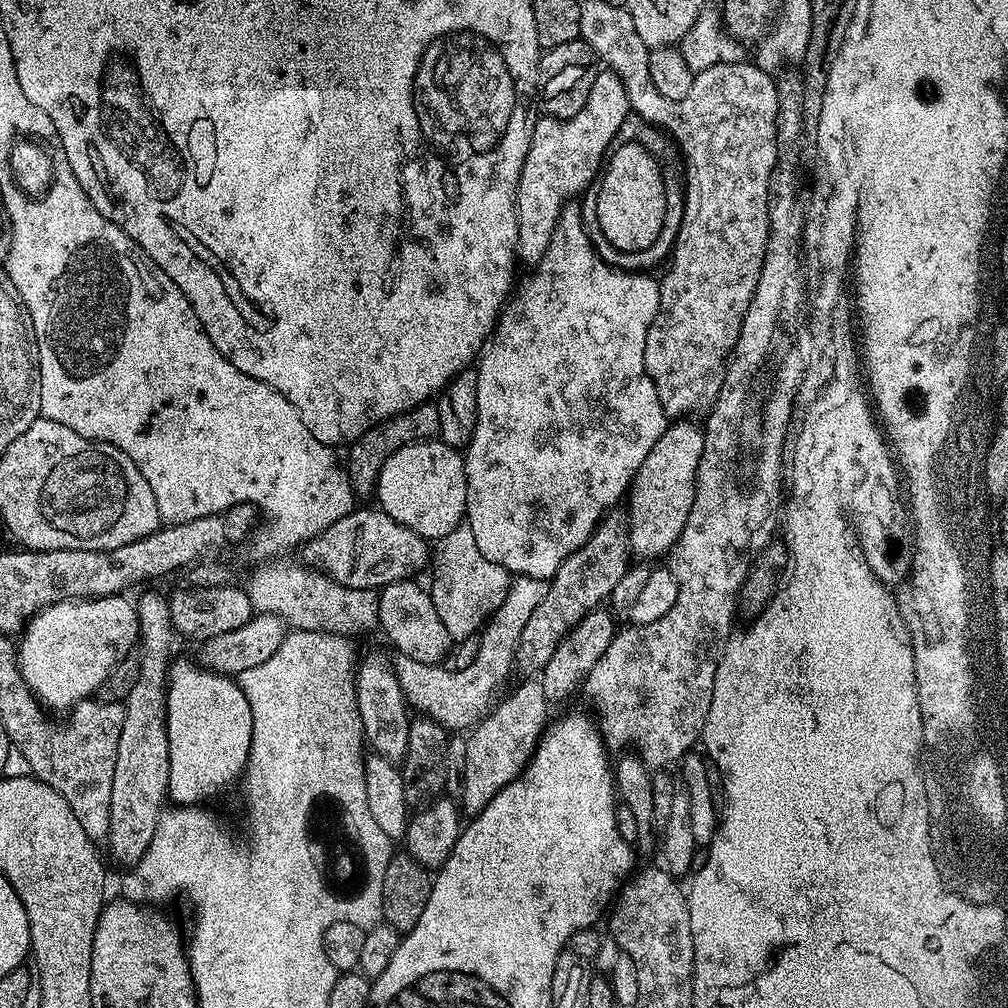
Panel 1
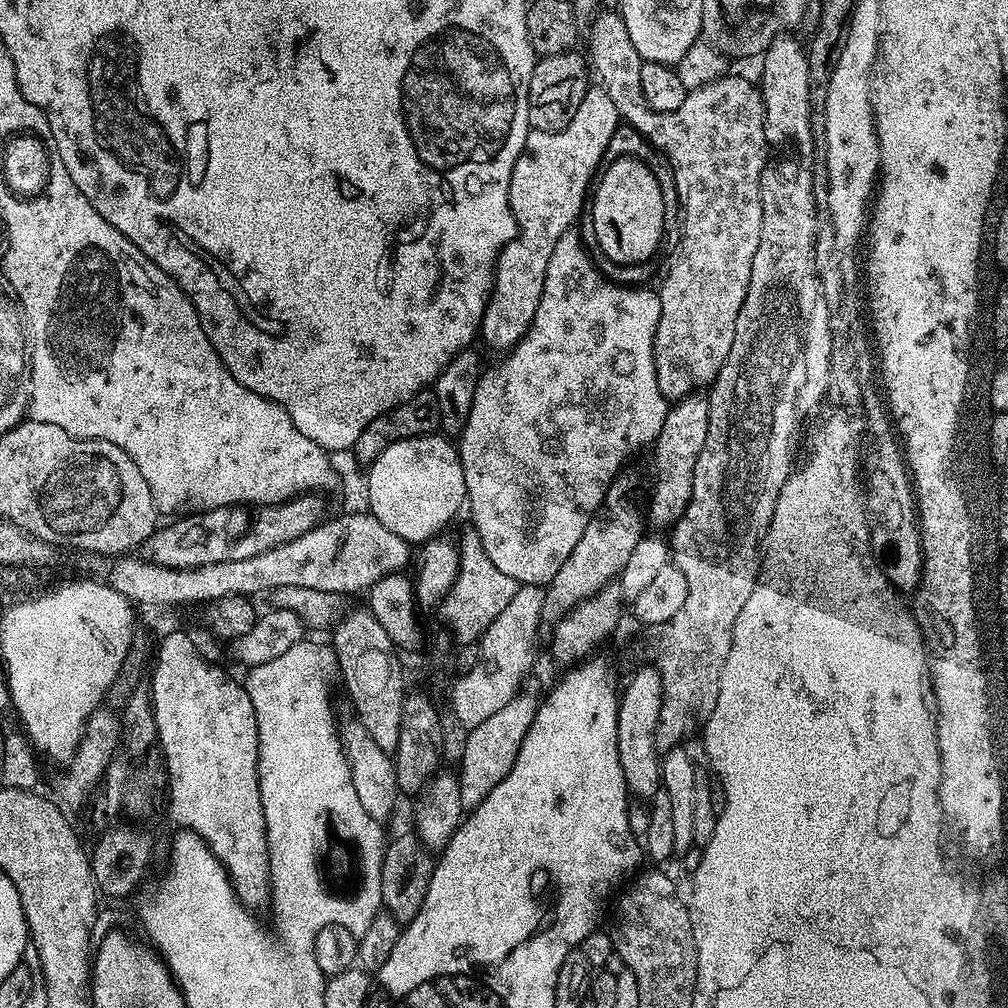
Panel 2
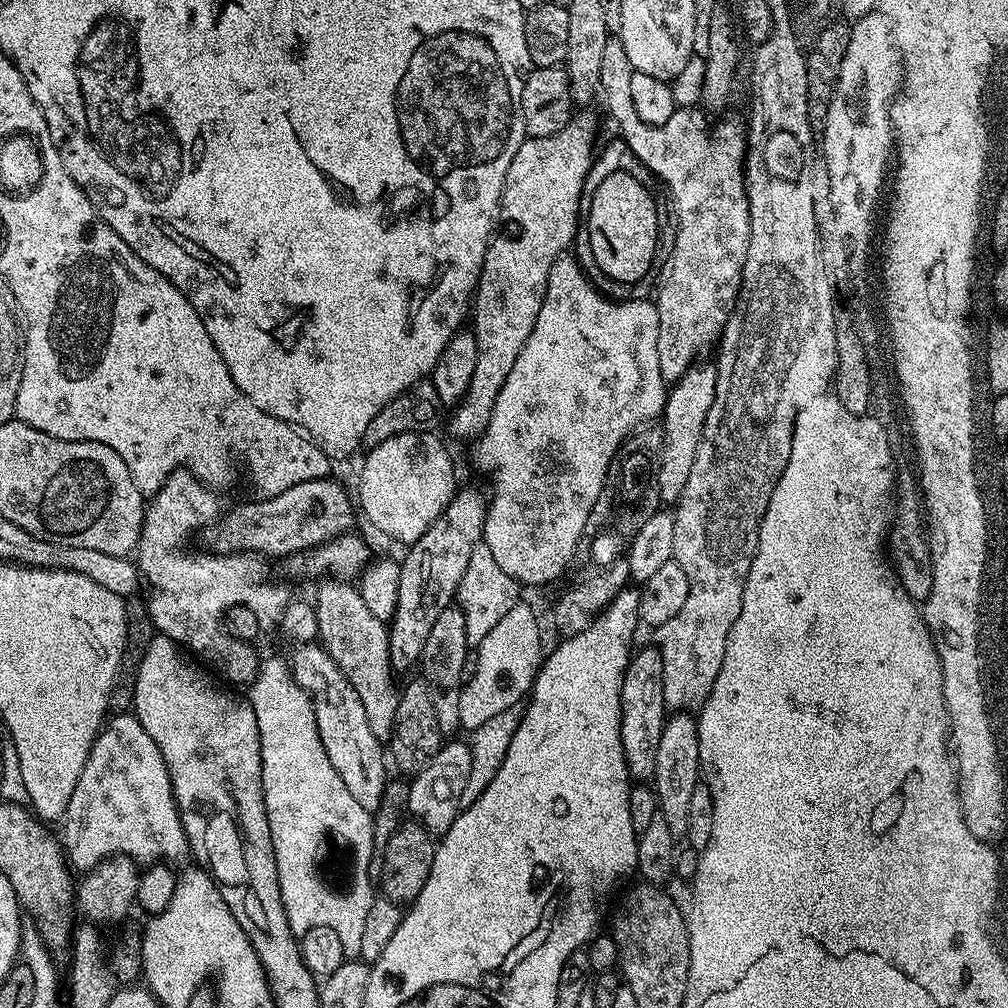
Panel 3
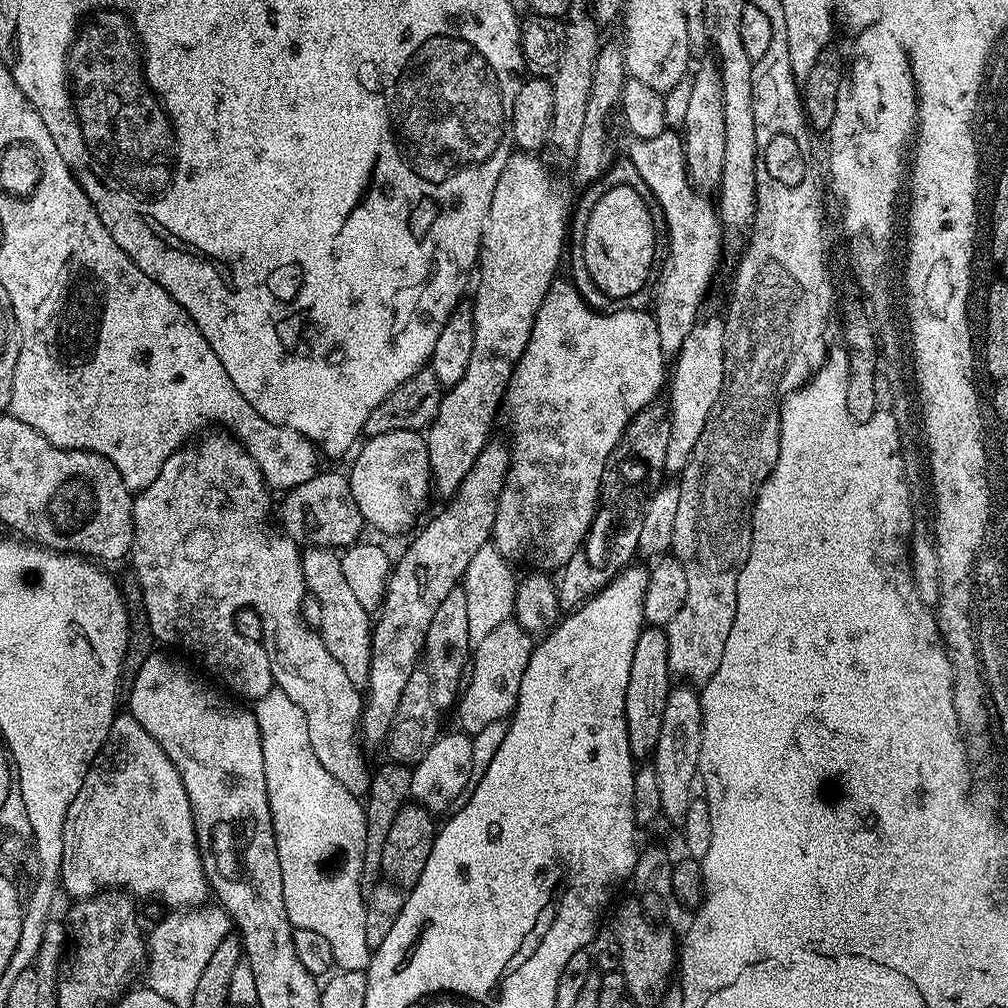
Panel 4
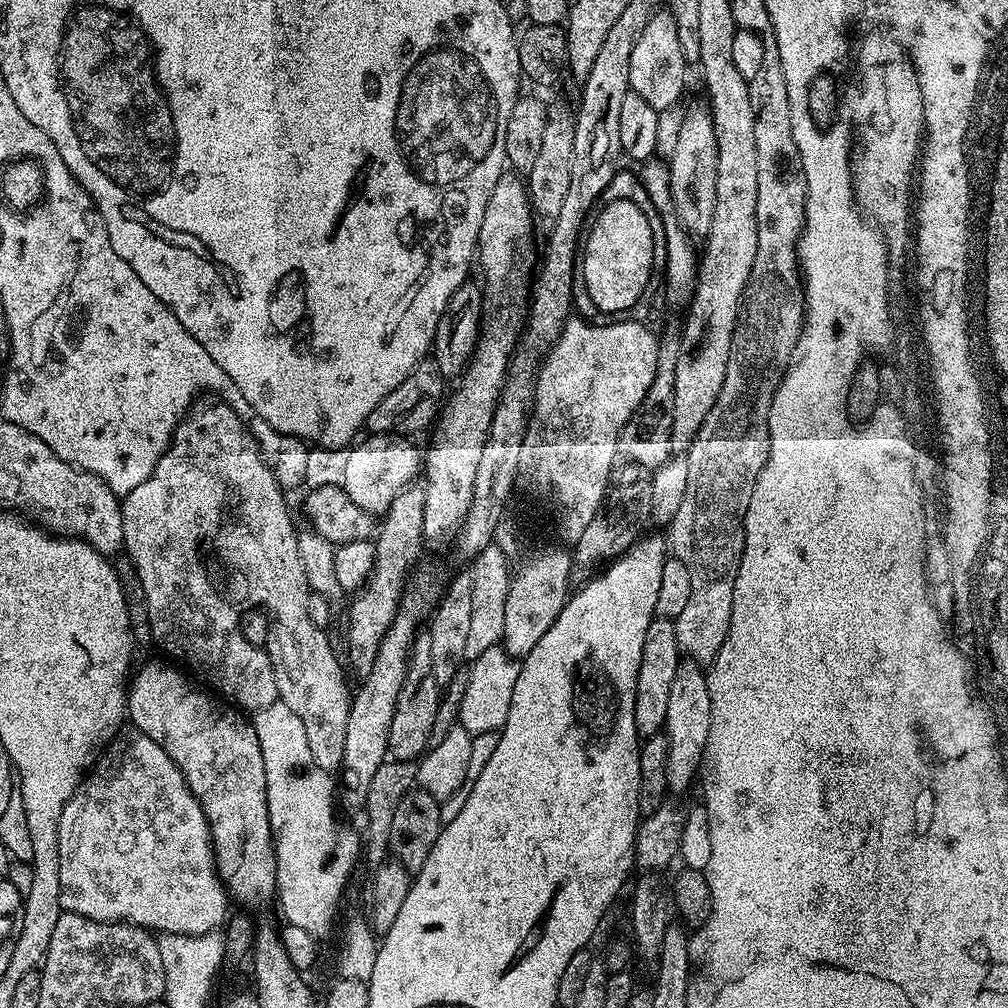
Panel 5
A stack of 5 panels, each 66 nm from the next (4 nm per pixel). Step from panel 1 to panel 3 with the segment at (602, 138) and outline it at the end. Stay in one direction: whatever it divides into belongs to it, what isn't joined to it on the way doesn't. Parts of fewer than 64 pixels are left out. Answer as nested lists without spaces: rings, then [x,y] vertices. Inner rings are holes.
[[[588,110],[581,111],[584,112],[581,116],[579,114],[573,115],[568,121],[568,125],[555,132],[552,136],[547,136],[546,138],[530,136],[525,138],[518,146],[518,154],[514,154],[513,160],[510,161],[510,170],[506,170],[506,182],[502,186],[502,194],[500,195],[500,211],[503,219],[508,219],[516,227],[516,233],[513,236],[497,235],[488,241],[488,249],[484,255],[482,270],[480,271],[480,282],[474,293],[474,303],[470,308],[470,324],[472,320],[470,333],[477,342],[477,362],[475,363],[474,376],[470,380],[469,389],[466,390],[463,400],[451,409],[450,414],[452,414],[452,417],[448,420],[448,432],[456,440],[469,440],[469,442],[472,442],[486,430],[490,420],[490,410],[494,408],[494,398],[498,398],[498,390],[502,388],[502,382],[506,380],[506,374],[510,374],[510,366],[514,366],[514,358],[518,358],[522,346],[526,346],[526,338],[530,338],[530,330],[534,330],[534,322],[538,322],[538,310],[542,310],[542,298],[546,298],[546,282],[550,278],[550,266],[554,266],[554,262],[573,247],[576,238],[576,219],[580,209],[580,195],[584,189],[588,171],[592,168],[594,159],[592,147],[596,144],[596,120],[586,111]]]

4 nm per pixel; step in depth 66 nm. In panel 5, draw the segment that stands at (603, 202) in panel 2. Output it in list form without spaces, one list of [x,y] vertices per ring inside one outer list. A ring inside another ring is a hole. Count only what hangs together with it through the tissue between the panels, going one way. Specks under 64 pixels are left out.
[[[612,204],[612,208],[600,216],[600,224],[596,224],[596,232],[592,232],[592,241],[588,243],[588,288],[592,288],[596,304],[600,304],[600,308],[625,308],[632,304],[632,300],[640,296],[644,280],[648,280],[648,264],[652,264],[652,236],[648,236],[644,216],[640,216],[632,204]]]

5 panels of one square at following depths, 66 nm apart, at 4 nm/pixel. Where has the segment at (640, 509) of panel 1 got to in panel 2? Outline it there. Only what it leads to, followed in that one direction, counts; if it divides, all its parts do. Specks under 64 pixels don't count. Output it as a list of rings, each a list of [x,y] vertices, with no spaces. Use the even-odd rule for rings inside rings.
[[[693,394],[691,396],[683,396],[682,399],[675,401],[669,407],[666,414],[666,422],[662,422],[662,430],[658,434],[656,443],[654,445],[654,451],[656,451],[656,480],[654,476],[654,483],[650,488],[650,499],[646,505],[646,516],[649,521],[652,520],[656,524],[668,524],[667,526],[675,525],[676,521],[680,519],[680,515],[684,513],[686,506],[688,505],[690,498],[690,490],[694,484],[694,462],[698,462],[698,454],[702,450],[702,446],[706,446],[706,430],[708,429],[708,397],[704,394]]]

